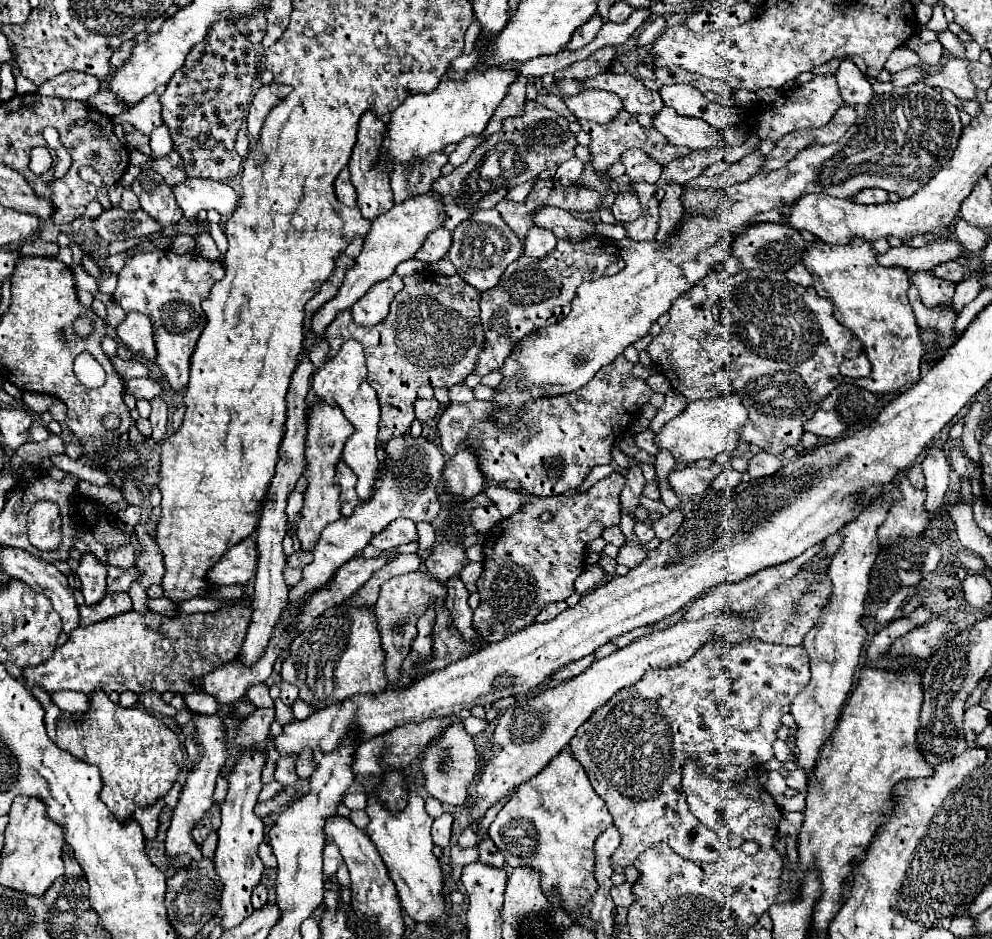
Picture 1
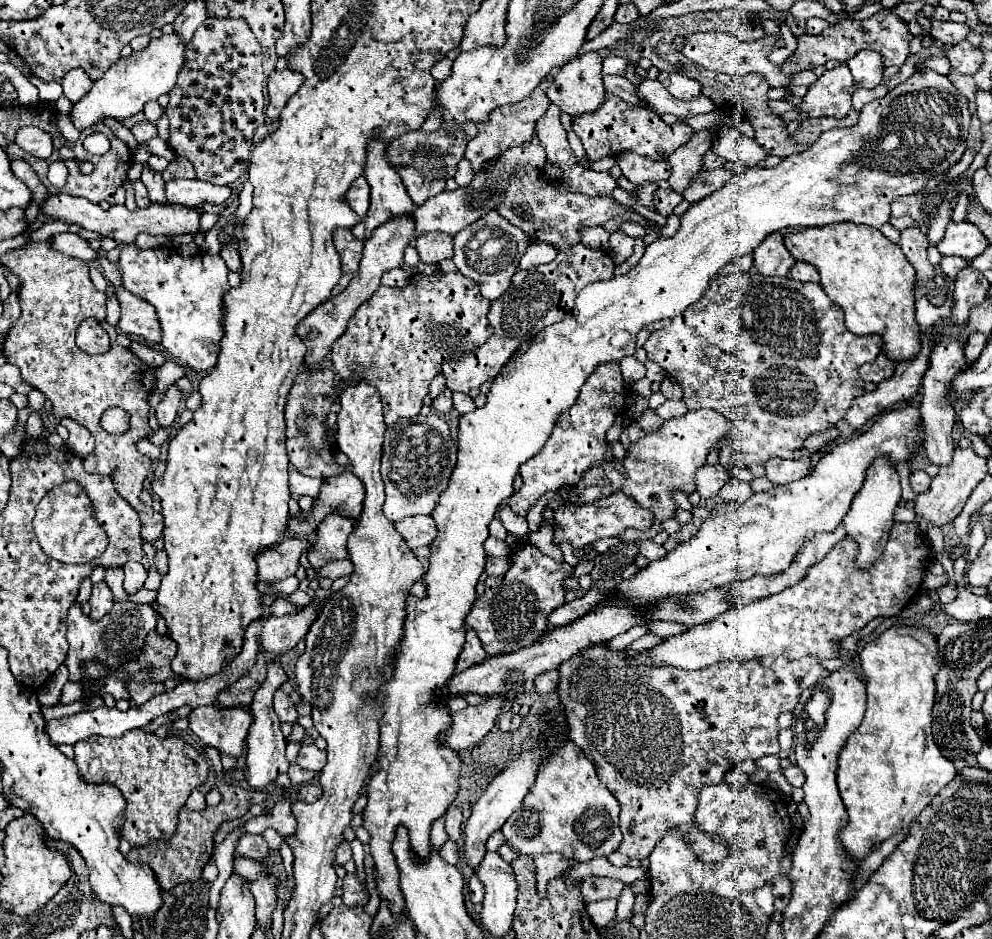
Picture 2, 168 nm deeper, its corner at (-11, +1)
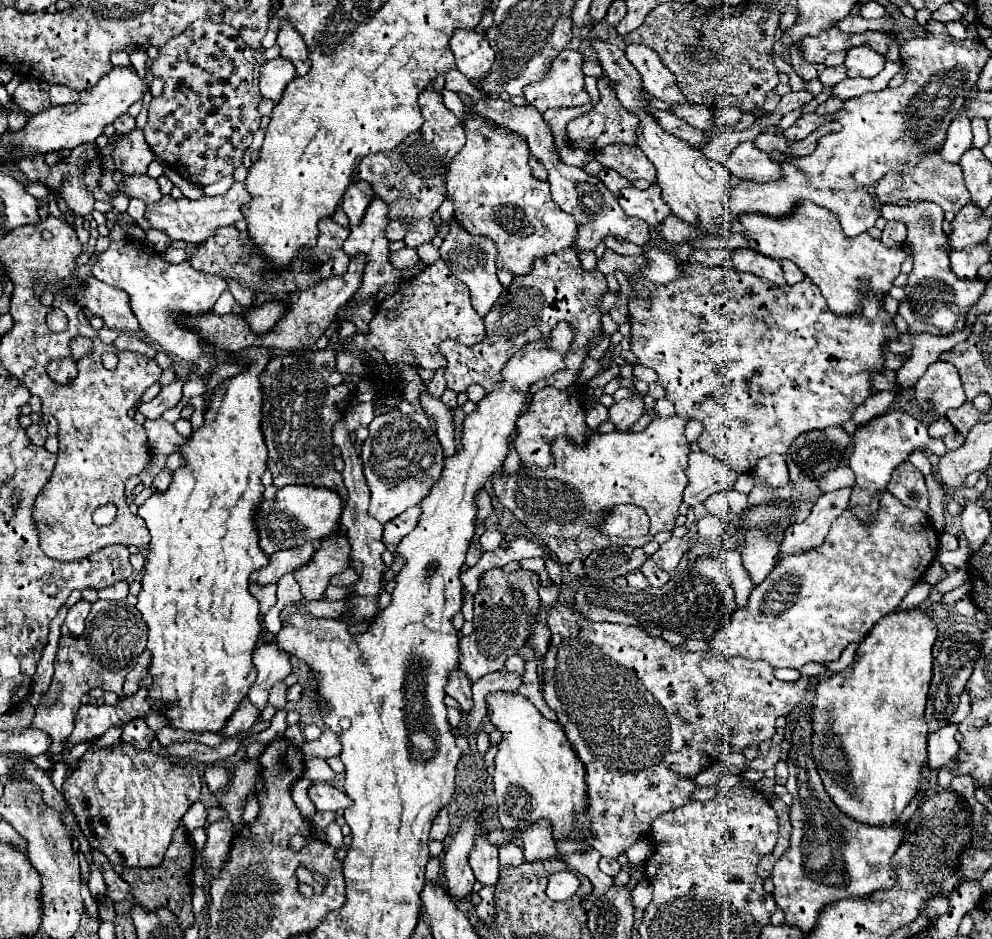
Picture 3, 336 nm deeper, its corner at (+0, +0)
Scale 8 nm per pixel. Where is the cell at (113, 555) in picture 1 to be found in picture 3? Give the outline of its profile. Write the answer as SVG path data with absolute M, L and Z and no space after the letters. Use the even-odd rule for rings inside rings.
M118 581L116 585L100 589L98 597L100 599L112 599L112 601L124 601L128 597L128 581Z

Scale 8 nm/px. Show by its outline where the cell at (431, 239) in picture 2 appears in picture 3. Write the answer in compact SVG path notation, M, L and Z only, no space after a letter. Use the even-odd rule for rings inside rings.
M404 247L404 249L400 249L398 253L392 253L390 261L392 261L392 265L394 265L396 269L410 269L410 267L414 267L416 263L420 263L420 257L418 257L418 251L416 251L416 249Z

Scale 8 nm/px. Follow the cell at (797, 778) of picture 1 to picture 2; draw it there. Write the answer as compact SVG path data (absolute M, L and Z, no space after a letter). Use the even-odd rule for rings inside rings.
M789 766L787 770L783 770L783 774L791 786L801 786L805 782L805 776L797 766Z

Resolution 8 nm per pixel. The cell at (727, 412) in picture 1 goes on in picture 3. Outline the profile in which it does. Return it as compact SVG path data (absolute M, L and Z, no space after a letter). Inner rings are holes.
M656 417L640 433L606 433L592 435L586 447L576 447L568 439L554 441L556 465L550 469L518 469L514 475L498 473L494 477L494 495L502 507L510 509L518 521L522 521L532 535L542 539L562 565L574 559L586 559L594 549L604 549L604 541L610 545L634 545L642 547L658 531L672 531L682 493L688 477L688 439L684 437L688 417ZM616 503L632 503L646 509L650 517L650 533L636 539L604 539L604 535L586 529L594 513L602 513Z

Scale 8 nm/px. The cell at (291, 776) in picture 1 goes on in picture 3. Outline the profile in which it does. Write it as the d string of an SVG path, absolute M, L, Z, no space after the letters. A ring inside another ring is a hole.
M326 729L320 739L312 741L312 743L304 743L300 747L304 761L314 759L314 757L328 759L328 757L334 757L334 755L340 755L340 751L342 751L342 745L338 745L338 737L334 737L334 733L330 729Z

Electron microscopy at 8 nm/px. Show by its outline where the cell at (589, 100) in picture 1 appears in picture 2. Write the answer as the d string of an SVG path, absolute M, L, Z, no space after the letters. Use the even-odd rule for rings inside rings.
M587 52L577 56L575 60L567 62L553 74L553 82L547 88L547 96L551 104L559 106L561 112L571 116L581 116L597 110L605 100L605 88L601 80L601 56L599 52Z

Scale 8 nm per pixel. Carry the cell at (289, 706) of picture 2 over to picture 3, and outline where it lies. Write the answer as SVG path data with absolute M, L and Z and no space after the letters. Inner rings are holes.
M282 681L278 685L274 685L274 689L270 689L268 703L274 705L276 709L284 709L286 707L286 685Z

